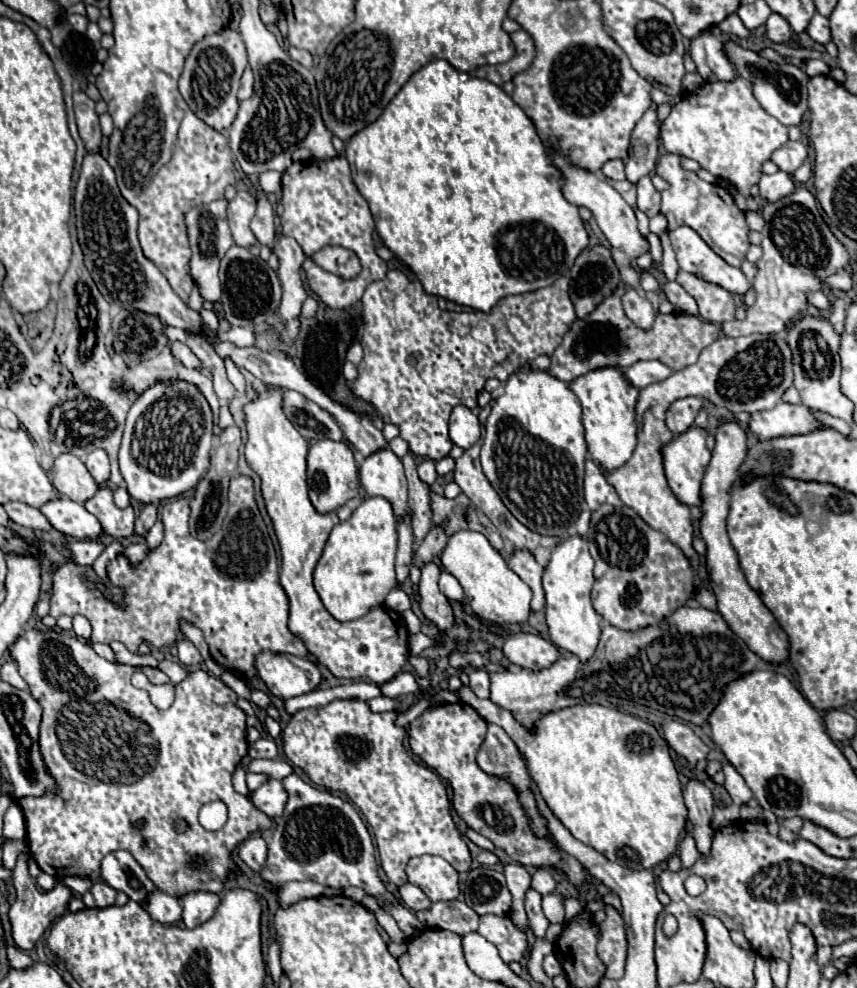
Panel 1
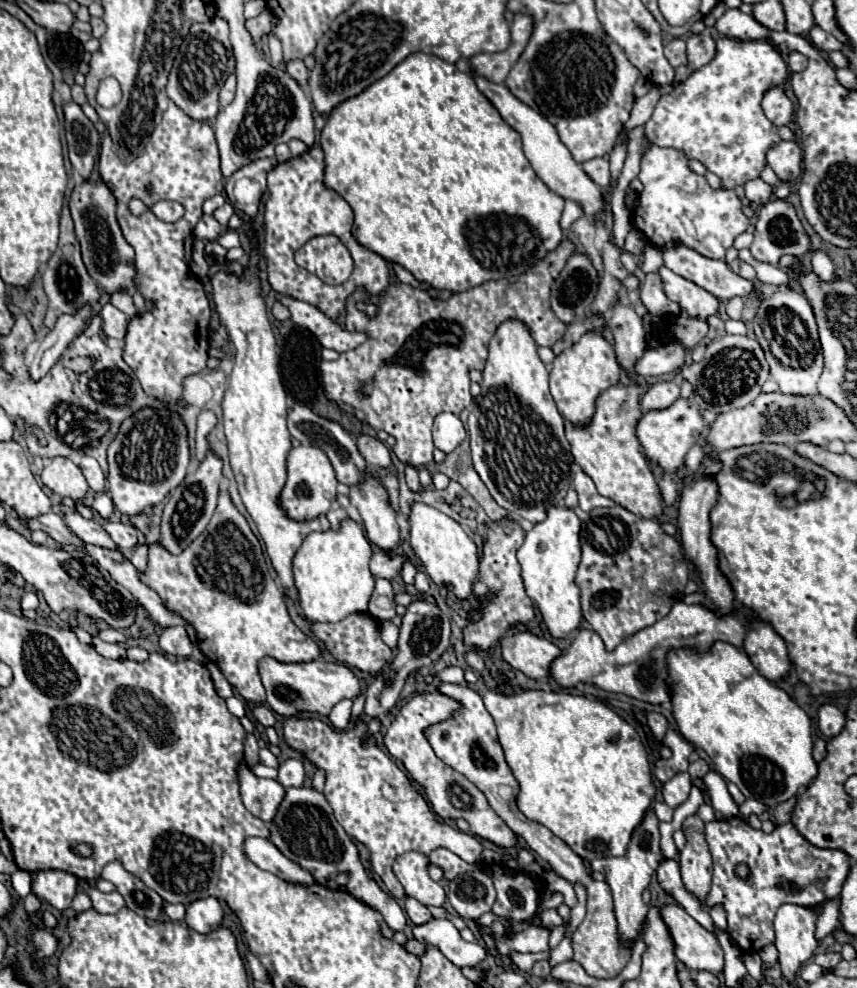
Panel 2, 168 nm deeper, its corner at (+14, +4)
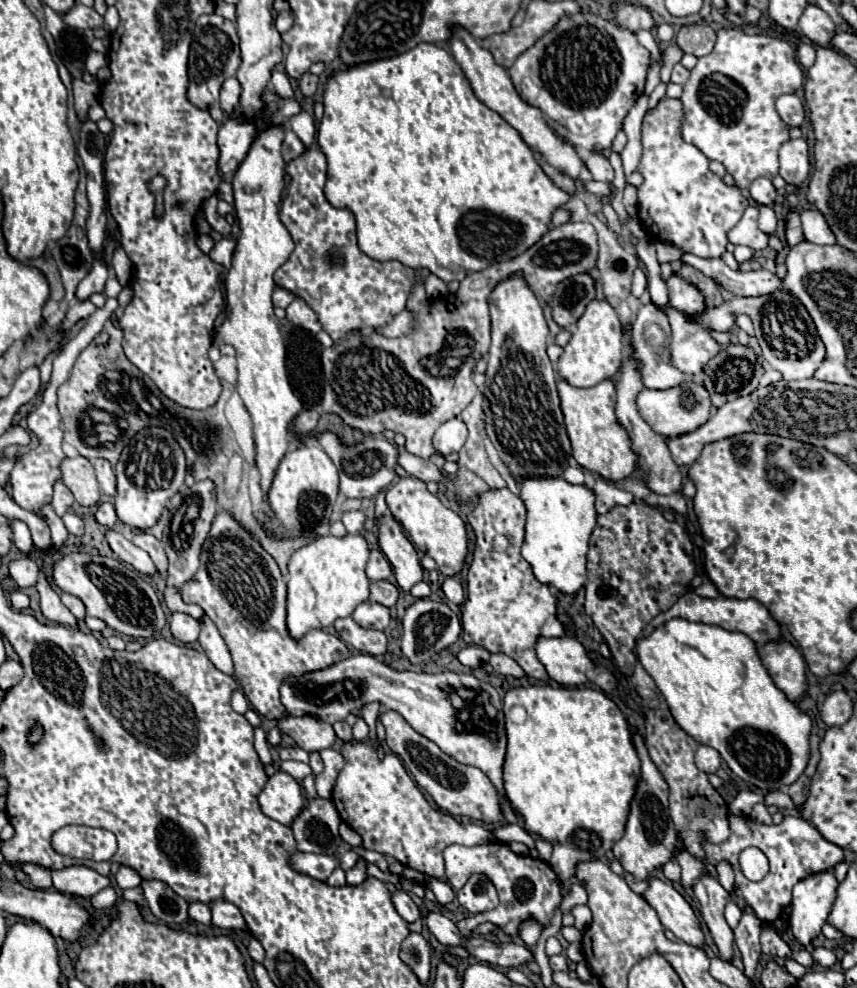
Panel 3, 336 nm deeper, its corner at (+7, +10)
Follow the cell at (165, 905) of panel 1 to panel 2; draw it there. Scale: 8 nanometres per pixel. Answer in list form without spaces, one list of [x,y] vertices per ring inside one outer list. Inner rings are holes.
[[[164,904],[162,914],[174,922],[184,922],[184,906],[182,904]]]

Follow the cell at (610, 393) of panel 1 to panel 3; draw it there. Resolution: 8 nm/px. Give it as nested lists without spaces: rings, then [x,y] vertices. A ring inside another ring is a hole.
[[[591,300],[583,316],[577,320],[571,340],[563,348],[563,354],[557,362],[557,374],[559,378],[565,376],[565,380],[569,380],[569,384],[573,386],[589,388],[603,380],[613,378],[621,366],[621,356],[623,356],[623,332],[617,312],[605,300]]]

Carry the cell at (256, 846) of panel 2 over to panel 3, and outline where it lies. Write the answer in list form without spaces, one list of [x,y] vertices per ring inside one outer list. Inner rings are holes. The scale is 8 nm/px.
[[[295,852],[291,856],[291,864],[299,872],[325,882],[331,876],[331,872],[339,866],[339,860],[335,856],[329,856],[329,854],[303,854],[303,852]]]

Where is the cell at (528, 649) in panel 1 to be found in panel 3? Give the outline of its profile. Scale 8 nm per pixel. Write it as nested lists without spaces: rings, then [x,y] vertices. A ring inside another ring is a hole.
[[[541,638],[535,646],[539,660],[545,664],[551,680],[561,686],[579,686],[589,682],[587,672],[595,668],[585,648],[569,638]]]

